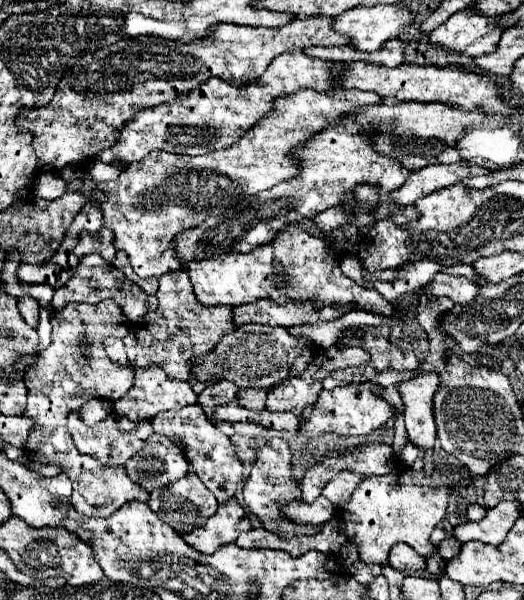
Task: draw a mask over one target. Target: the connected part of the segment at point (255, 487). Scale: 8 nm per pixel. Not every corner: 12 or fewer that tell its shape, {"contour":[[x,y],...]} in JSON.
{"contour":[[280,438],[256,448],[244,504],[282,534],[315,534],[280,510],[302,500],[290,448]]}

